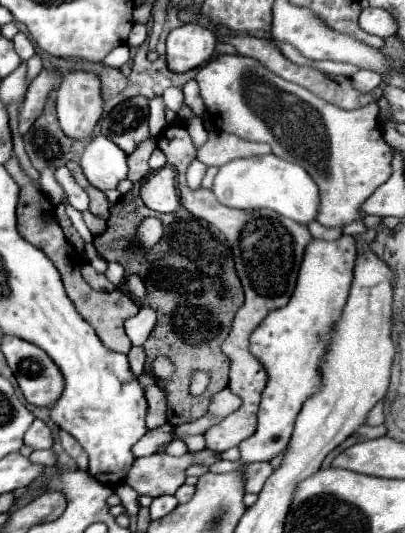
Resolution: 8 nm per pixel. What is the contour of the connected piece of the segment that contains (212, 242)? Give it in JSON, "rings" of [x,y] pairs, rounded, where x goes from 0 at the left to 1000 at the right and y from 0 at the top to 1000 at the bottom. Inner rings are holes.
{"rings":[[[336,343],[272,392],[262,433],[232,445],[232,463],[242,471],[242,482],[296,493],[311,505],[311,516],[336,512],[351,520],[365,553],[346,561],[341,572],[346,576],[365,572],[390,587],[390,606],[375,617],[370,632],[360,636],[356,655],[360,655],[360,681],[370,681],[390,666],[410,666],[435,685],[435,700],[420,711],[395,715],[400,730],[410,734],[415,797],[440,801],[494,786],[514,767],[519,745],[548,734],[563,719],[568,677],[548,662],[543,647],[563,632],[573,598],[602,568],[602,546],[578,508],[578,486],[558,460],[553,441],[528,422],[469,403],[454,388],[440,388],[440,396],[430,400],[385,400],[365,392],[346,377]],[[356,407],[385,407],[400,415],[405,426],[420,426],[420,456],[398,450],[360,475],[272,471],[272,456],[296,445],[331,441],[336,422]],[[484,692],[514,696],[523,707],[519,726],[499,737],[499,745],[474,745],[464,737],[469,700]]]}

